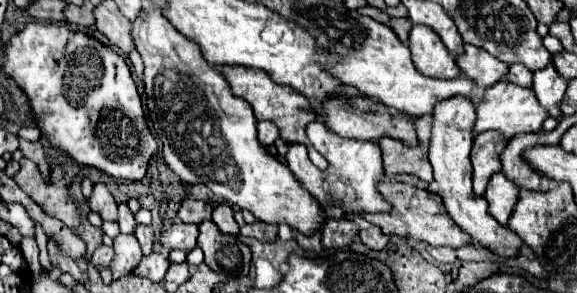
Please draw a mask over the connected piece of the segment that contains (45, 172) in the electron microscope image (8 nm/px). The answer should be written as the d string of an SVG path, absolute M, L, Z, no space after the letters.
M20 140L20 146L18 150L24 154L24 158L32 160L42 178L46 180L46 184L50 184L50 168L48 168L48 162L46 162L46 156L44 156L44 142L42 140L36 140L36 142L28 142L28 140Z

